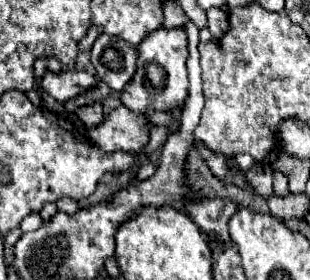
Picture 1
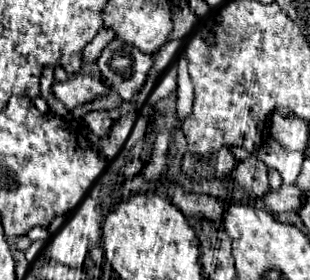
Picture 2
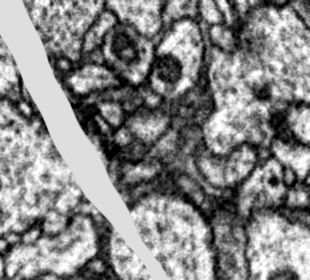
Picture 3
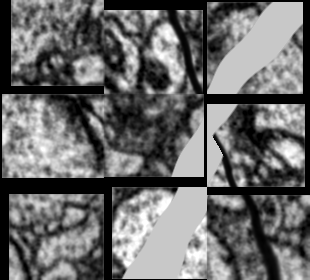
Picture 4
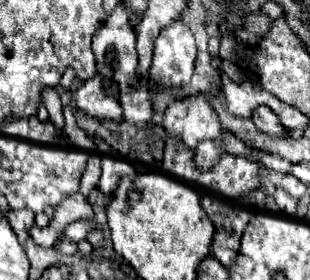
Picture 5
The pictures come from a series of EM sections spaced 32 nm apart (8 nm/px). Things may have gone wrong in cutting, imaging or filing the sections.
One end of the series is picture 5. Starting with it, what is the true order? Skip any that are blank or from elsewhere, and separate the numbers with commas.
5, 4, 3, 2, 1

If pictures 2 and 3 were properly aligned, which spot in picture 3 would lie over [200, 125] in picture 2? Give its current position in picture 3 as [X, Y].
[220, 125]

